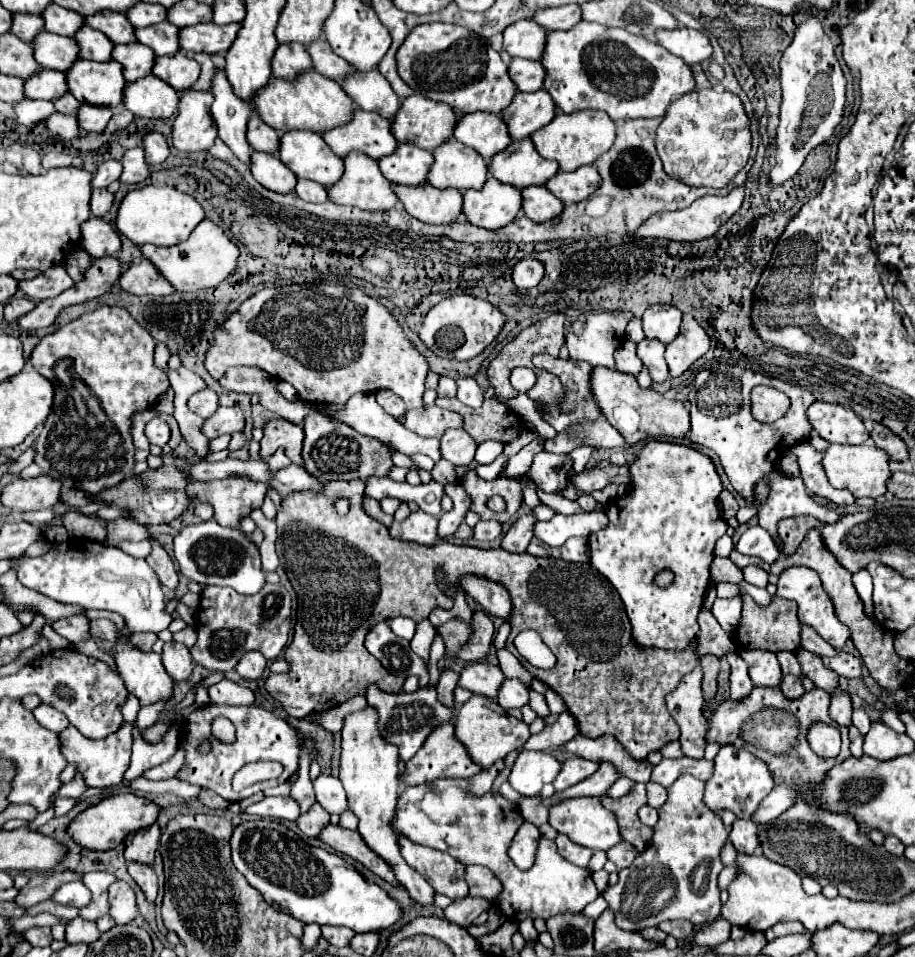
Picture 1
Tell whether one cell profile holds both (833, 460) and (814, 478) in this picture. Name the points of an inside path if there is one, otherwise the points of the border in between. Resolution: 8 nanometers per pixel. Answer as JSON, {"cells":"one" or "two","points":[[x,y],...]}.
{"cells":"two","points":[[823,452],[823,466],[825,474],[828,476],[828,481],[835,488],[849,489],[851,491],[851,494],[855,498]]}

